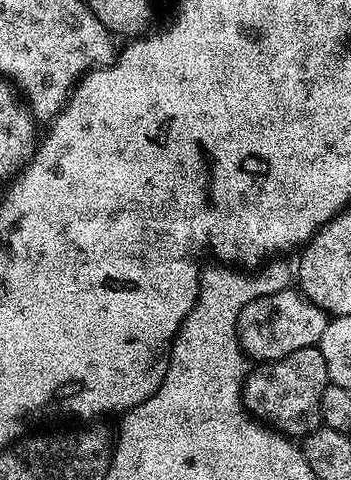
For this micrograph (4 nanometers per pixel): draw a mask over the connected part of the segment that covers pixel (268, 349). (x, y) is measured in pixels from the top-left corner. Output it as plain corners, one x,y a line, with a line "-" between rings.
289,288
246,304
240,313
236,331
240,337
240,347
249,359
257,363
273,362
282,360
282,356
290,356
290,352
298,352
298,348
310,348
319,344
328,321
329,315
322,308
308,301
299,289

